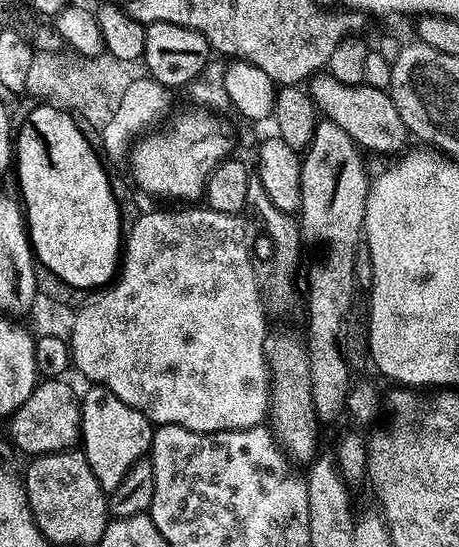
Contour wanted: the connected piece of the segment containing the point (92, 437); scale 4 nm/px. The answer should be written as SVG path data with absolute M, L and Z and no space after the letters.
M91 385L90 391L81 395L82 404L82 436L81 453L85 454L92 468L92 476L107 492L114 491L124 480L128 468L136 464L136 460L149 455L150 445L154 439L155 427L150 419L144 417L136 408L124 404L120 396L108 392L108 388Z

